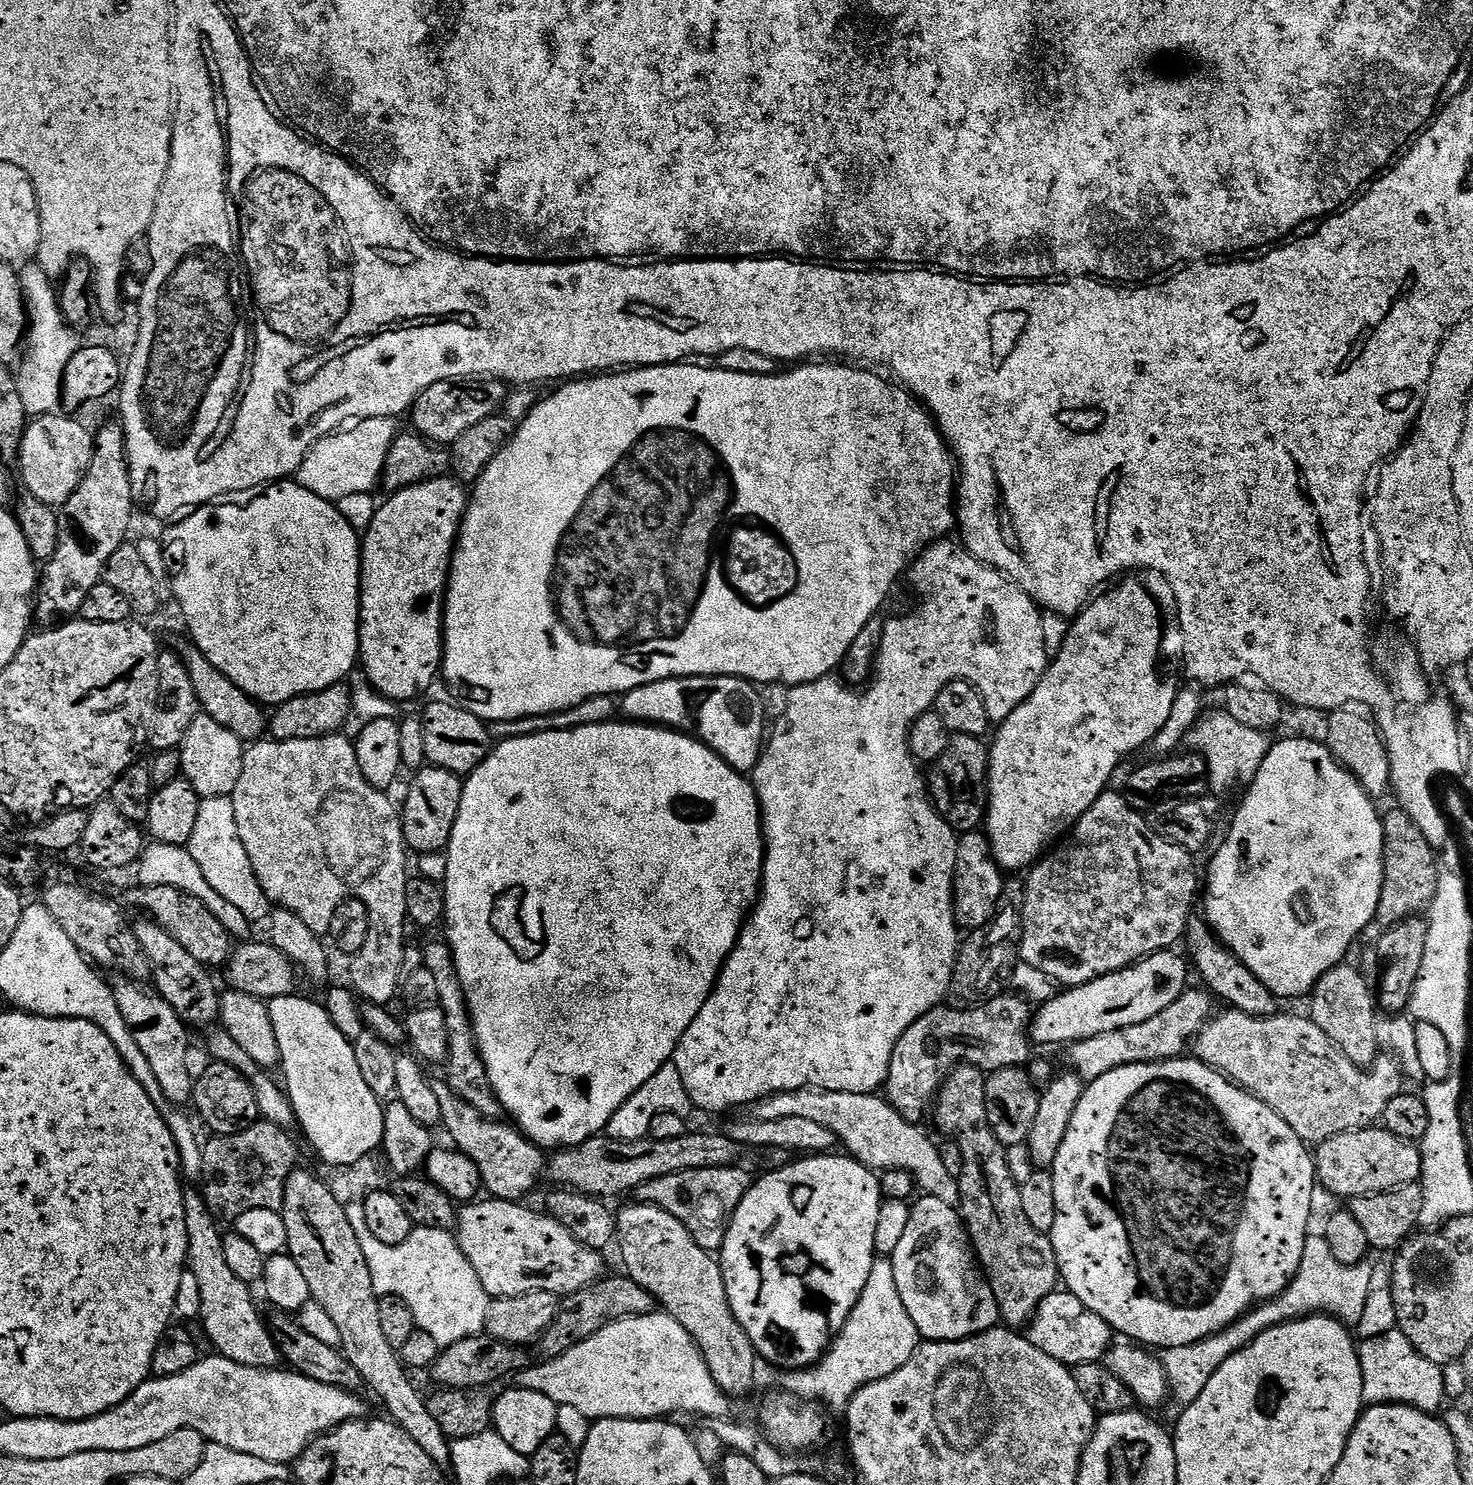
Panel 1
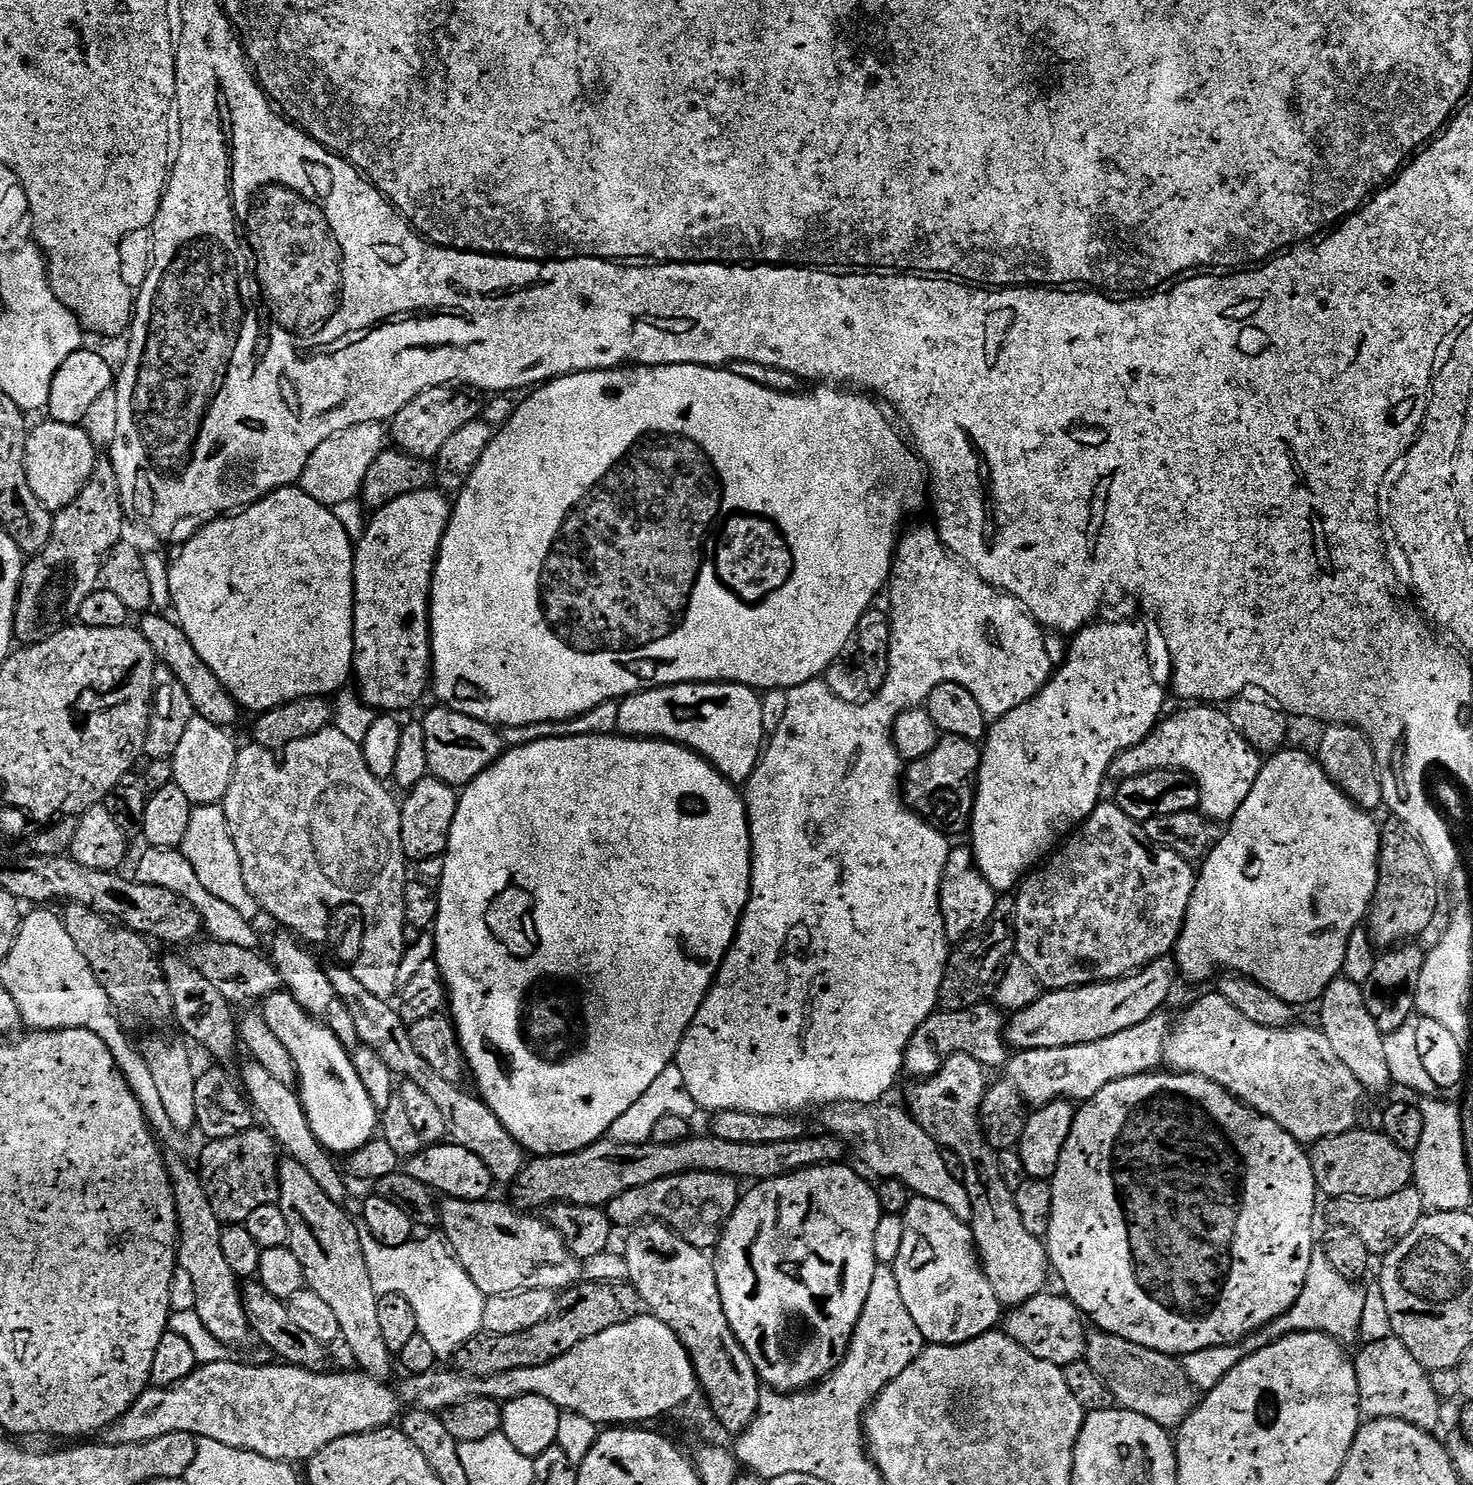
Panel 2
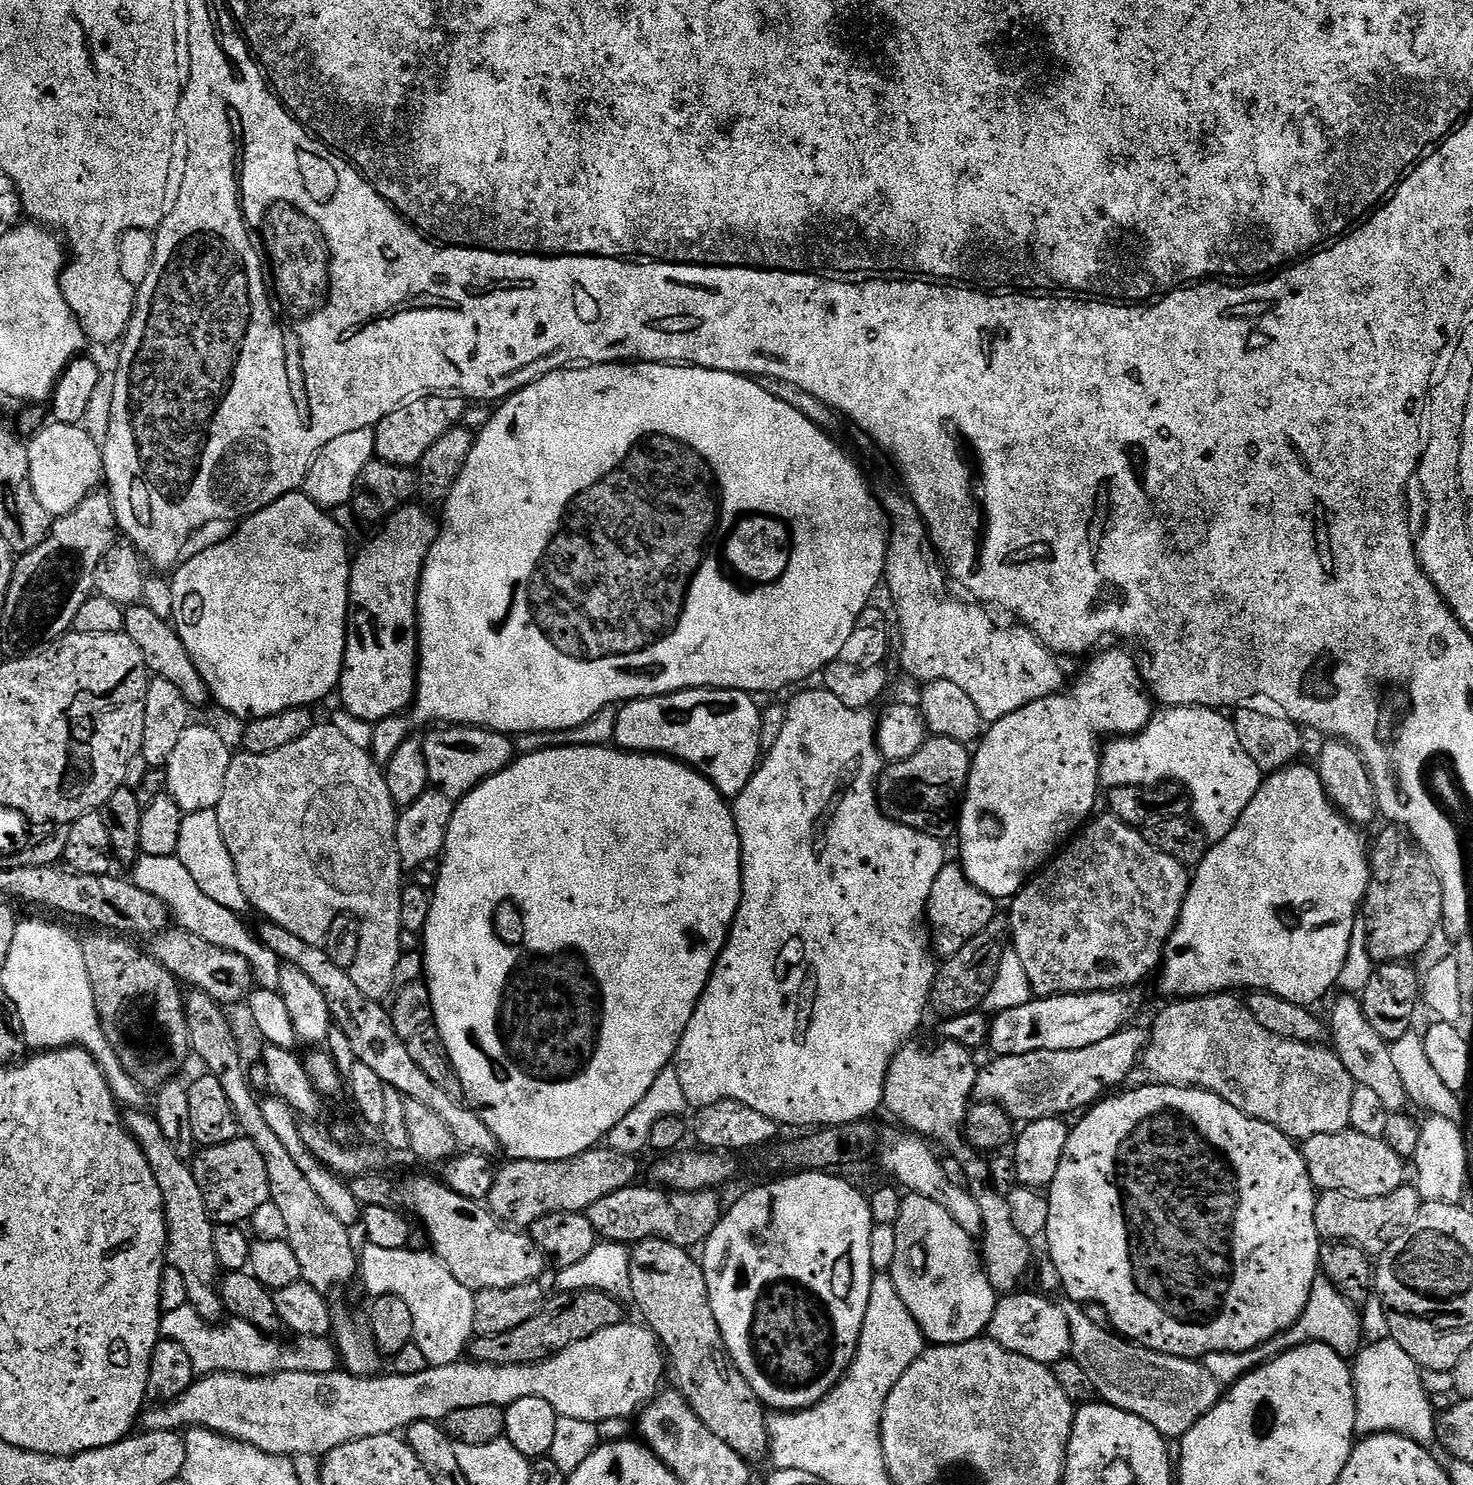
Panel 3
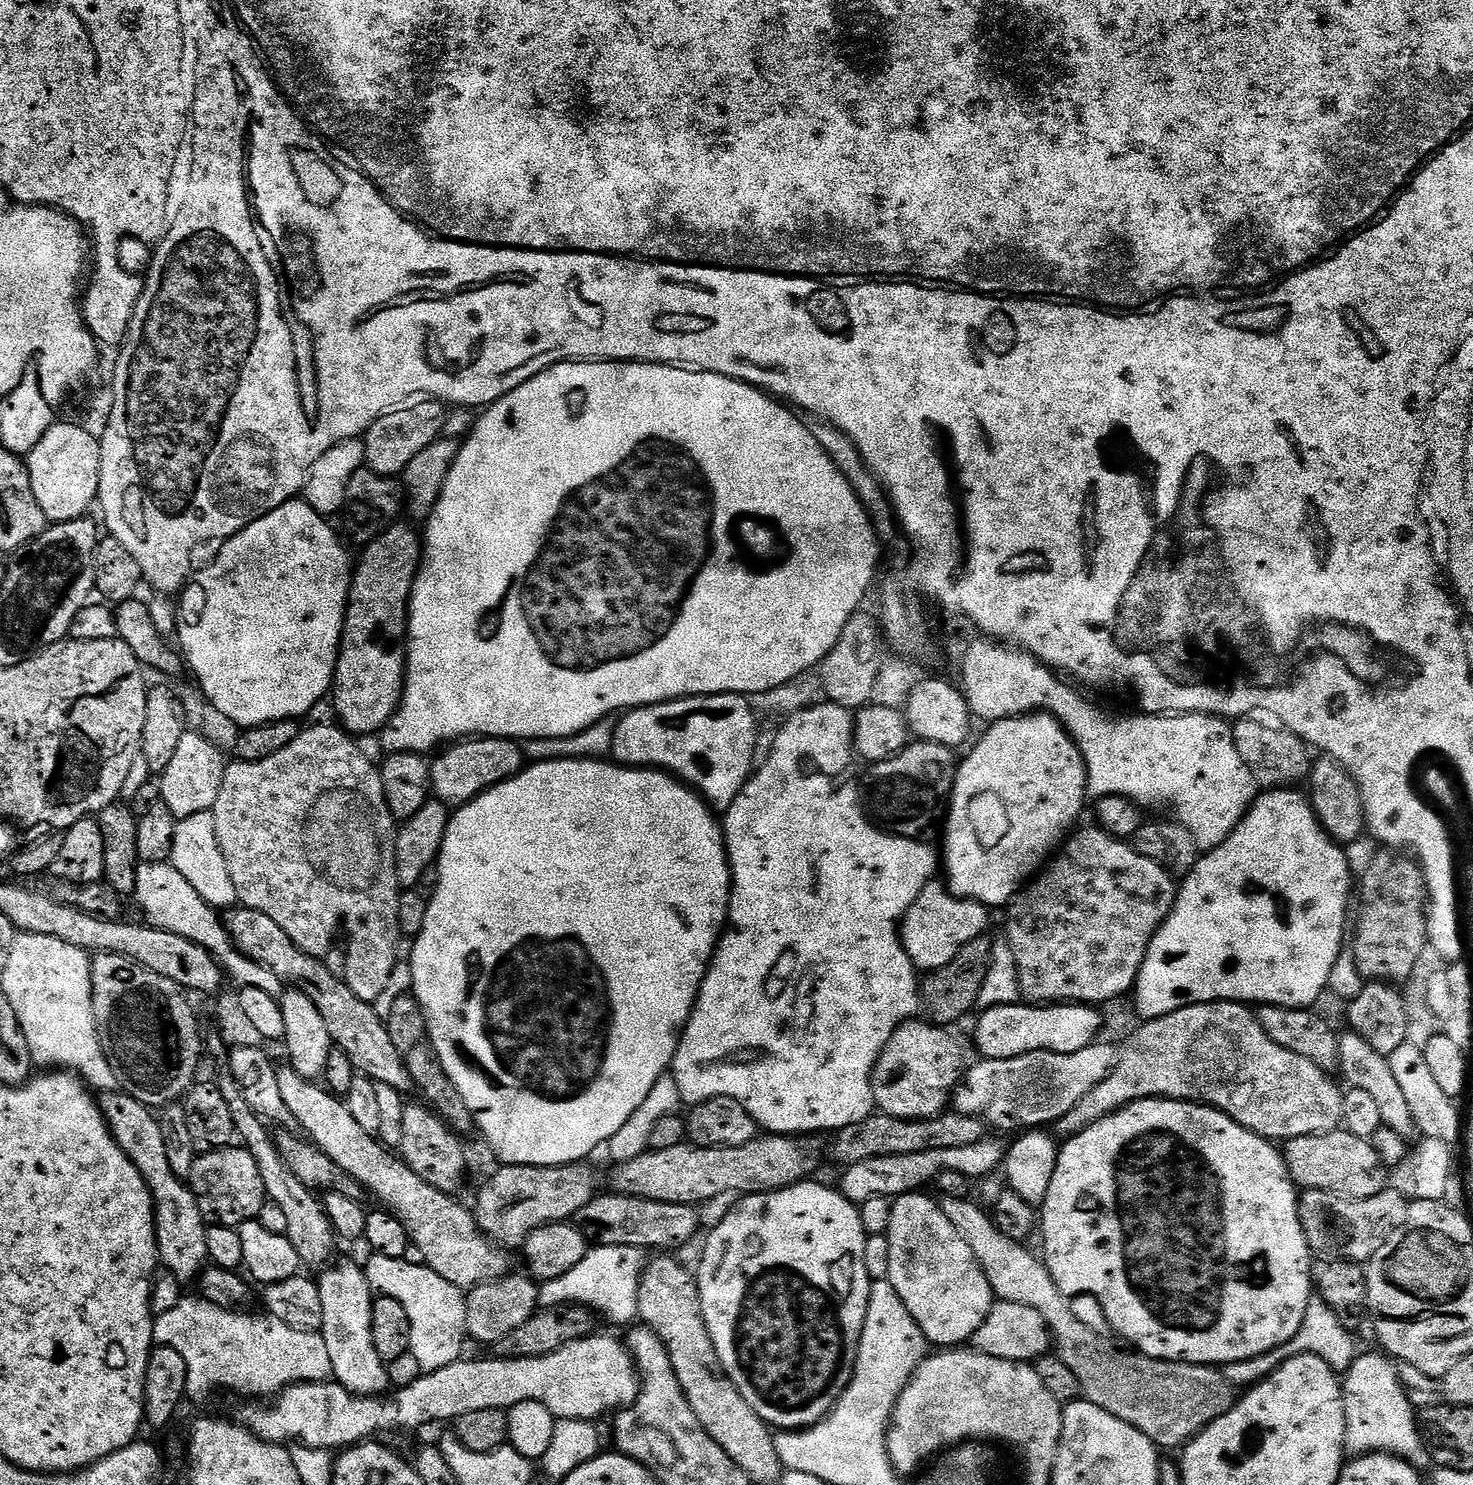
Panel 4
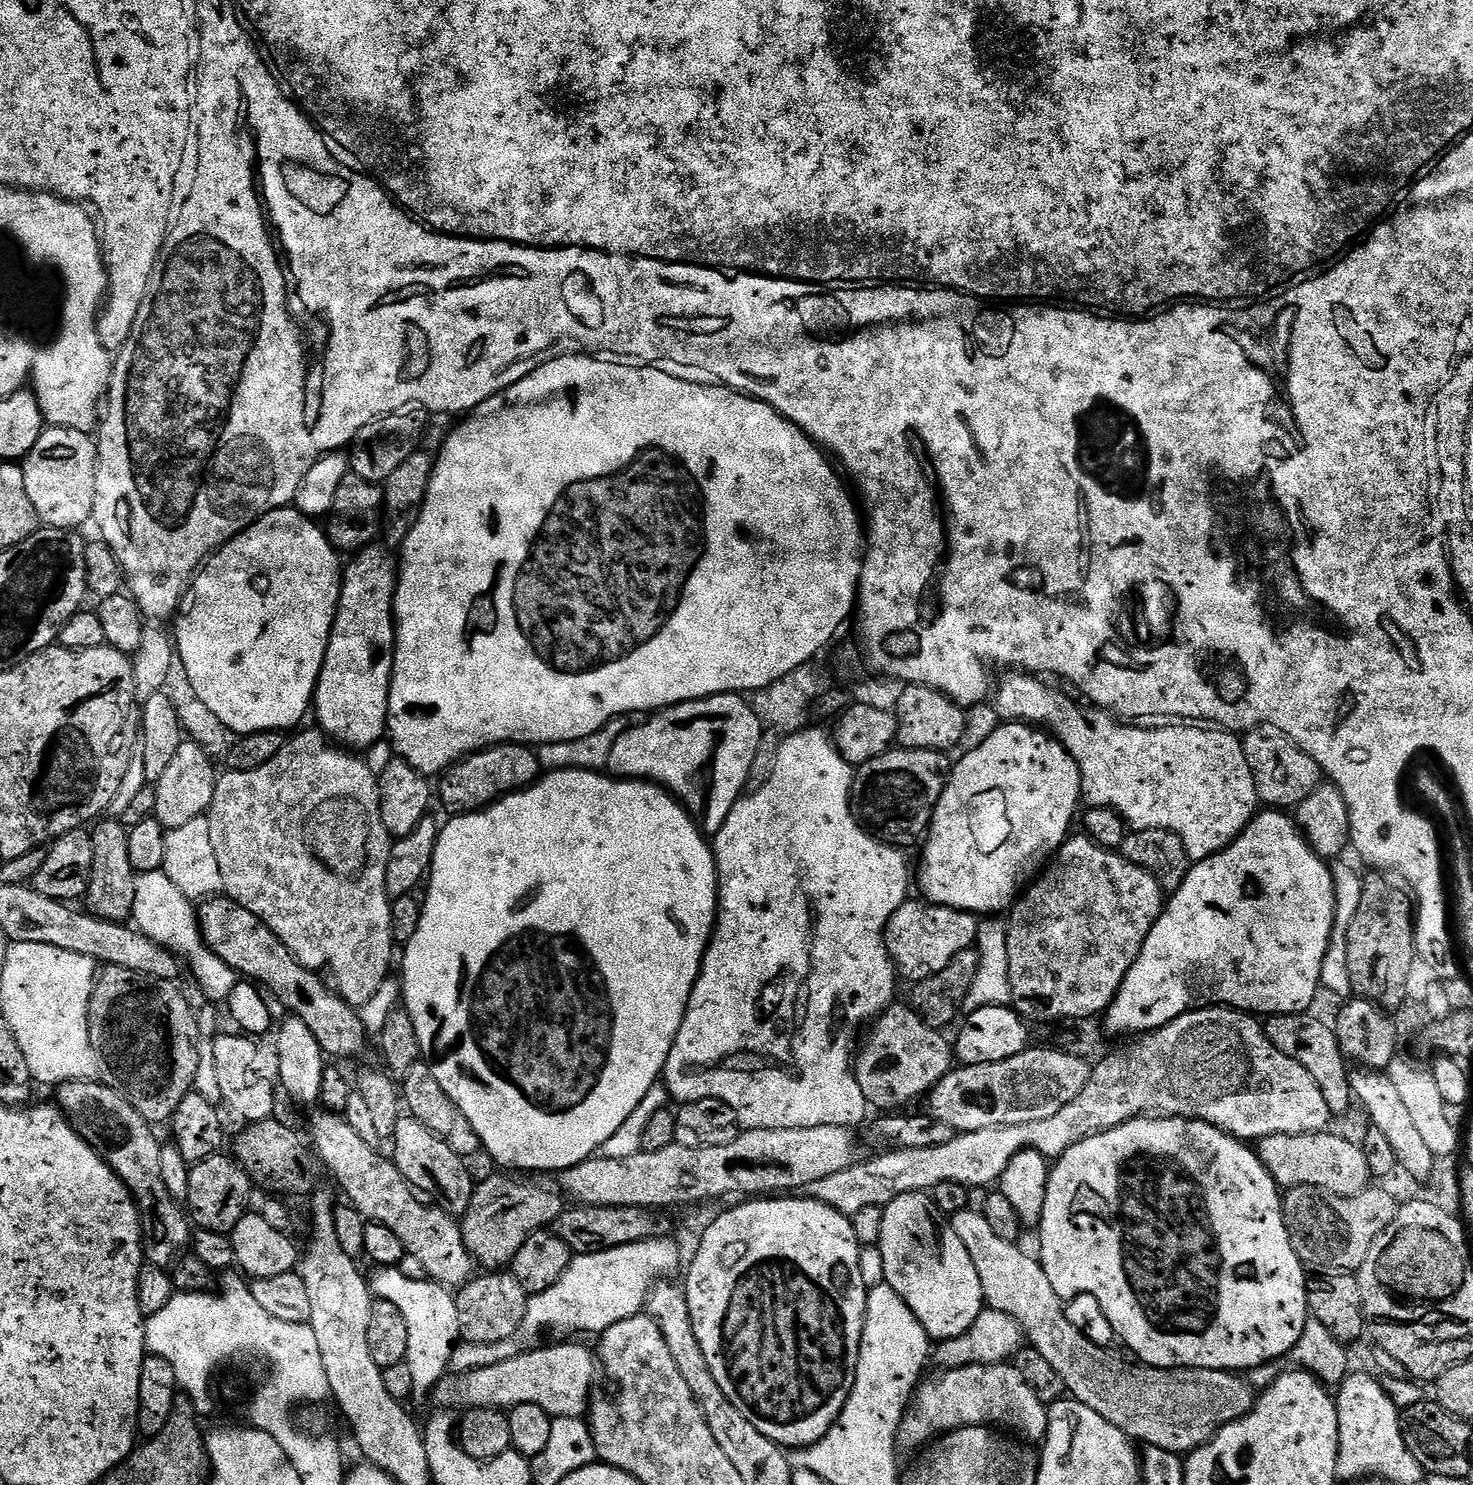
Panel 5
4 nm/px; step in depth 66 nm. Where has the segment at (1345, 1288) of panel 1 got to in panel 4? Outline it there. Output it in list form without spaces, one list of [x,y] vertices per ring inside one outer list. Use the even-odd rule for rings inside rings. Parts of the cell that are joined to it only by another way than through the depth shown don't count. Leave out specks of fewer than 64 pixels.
[[[1313,1298],[1308,1301],[1306,1318],[1302,1318],[1302,1326],[1298,1326],[1298,1334],[1294,1334],[1294,1338],[1290,1338],[1290,1342],[1286,1342],[1266,1354],[1258,1354],[1258,1358],[1223,1365],[1223,1376],[1226,1378],[1226,1382],[1232,1385],[1233,1389],[1247,1390],[1253,1384],[1262,1383],[1271,1372],[1281,1368],[1290,1358],[1298,1358],[1299,1356],[1322,1358],[1322,1362],[1329,1364],[1336,1373],[1343,1374],[1356,1361],[1358,1355],[1356,1340],[1348,1333],[1347,1327],[1349,1328],[1349,1325],[1326,1301]]]

